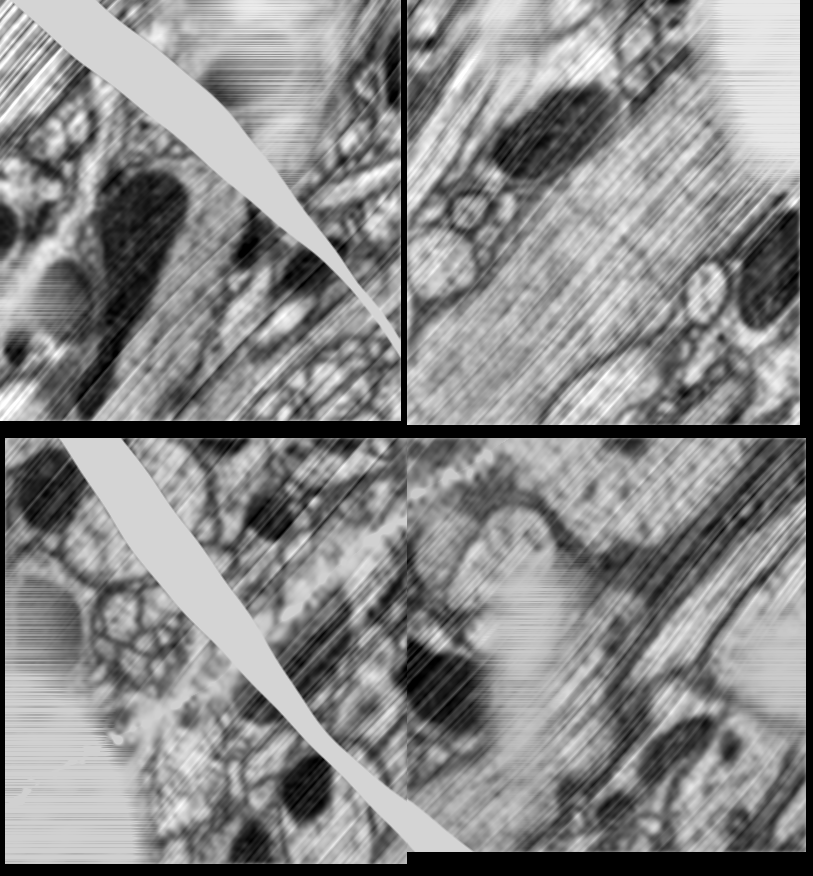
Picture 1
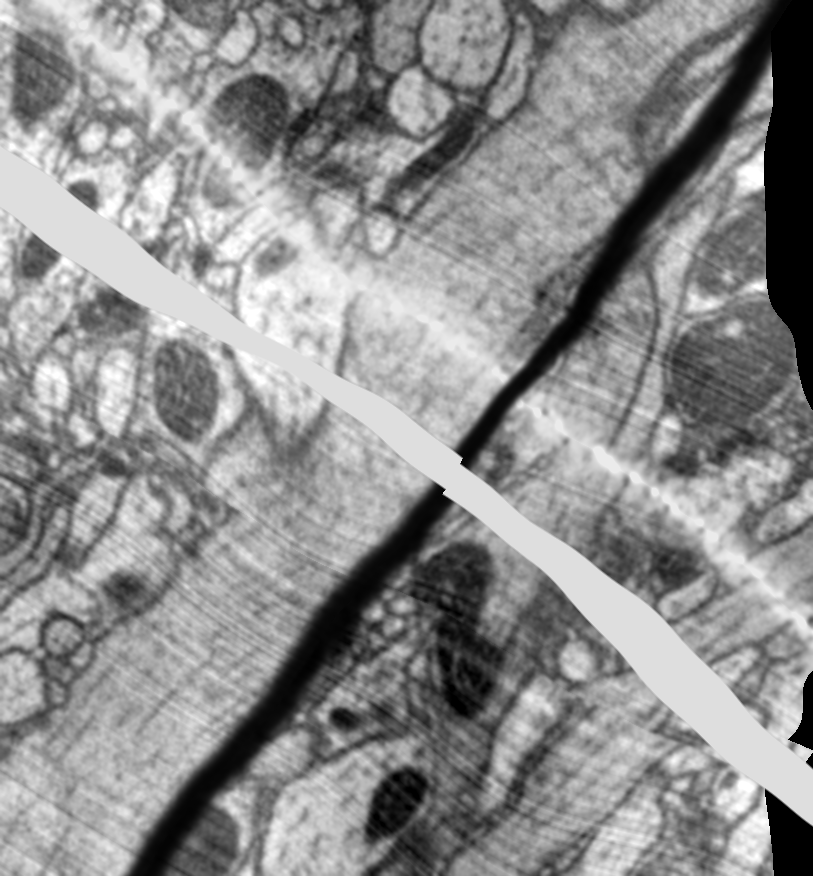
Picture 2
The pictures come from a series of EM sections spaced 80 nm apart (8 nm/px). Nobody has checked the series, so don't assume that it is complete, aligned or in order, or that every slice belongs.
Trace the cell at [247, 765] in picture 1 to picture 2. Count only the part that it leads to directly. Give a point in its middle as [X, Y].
[241, 240]

